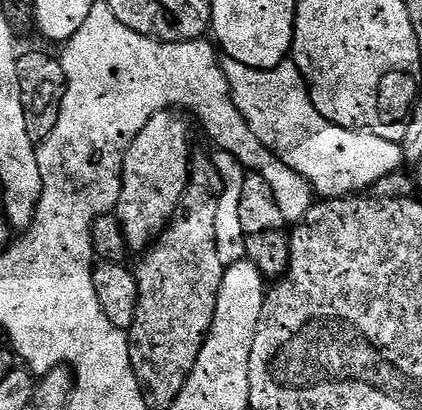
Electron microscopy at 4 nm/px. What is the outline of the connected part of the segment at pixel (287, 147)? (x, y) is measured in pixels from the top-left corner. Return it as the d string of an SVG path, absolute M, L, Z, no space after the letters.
M221 55L220 65L226 74L226 82L230 82L234 106L238 106L250 130L254 130L258 142L262 142L262 146L266 146L277 158L286 162L286 166L302 174L302 178L306 178L321 197L343 198L367 193L375 189L376 183L382 178L405 167L403 143L386 142L386 138L378 138L378 134L369 132L351 132L322 118L310 98L308 84L296 64L285 62L277 68L251 68L242 66L242 62L234 62L234 58Z

